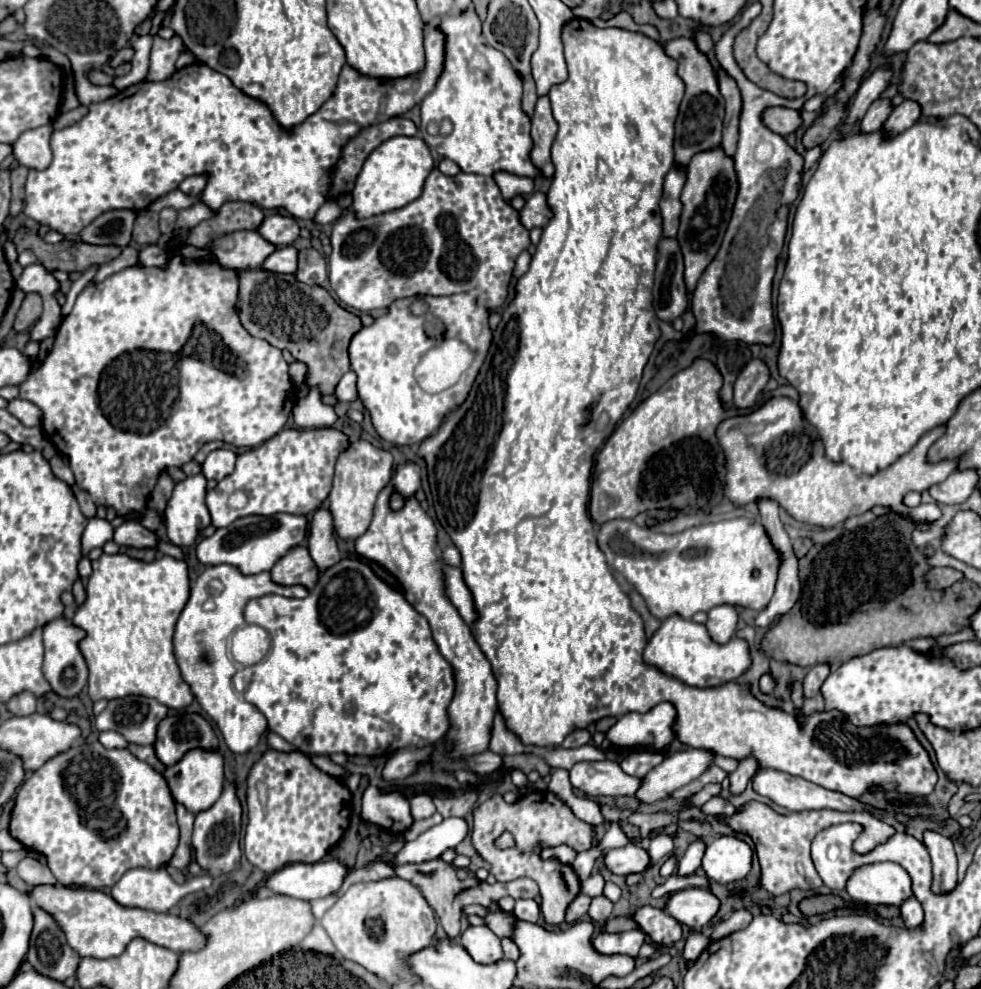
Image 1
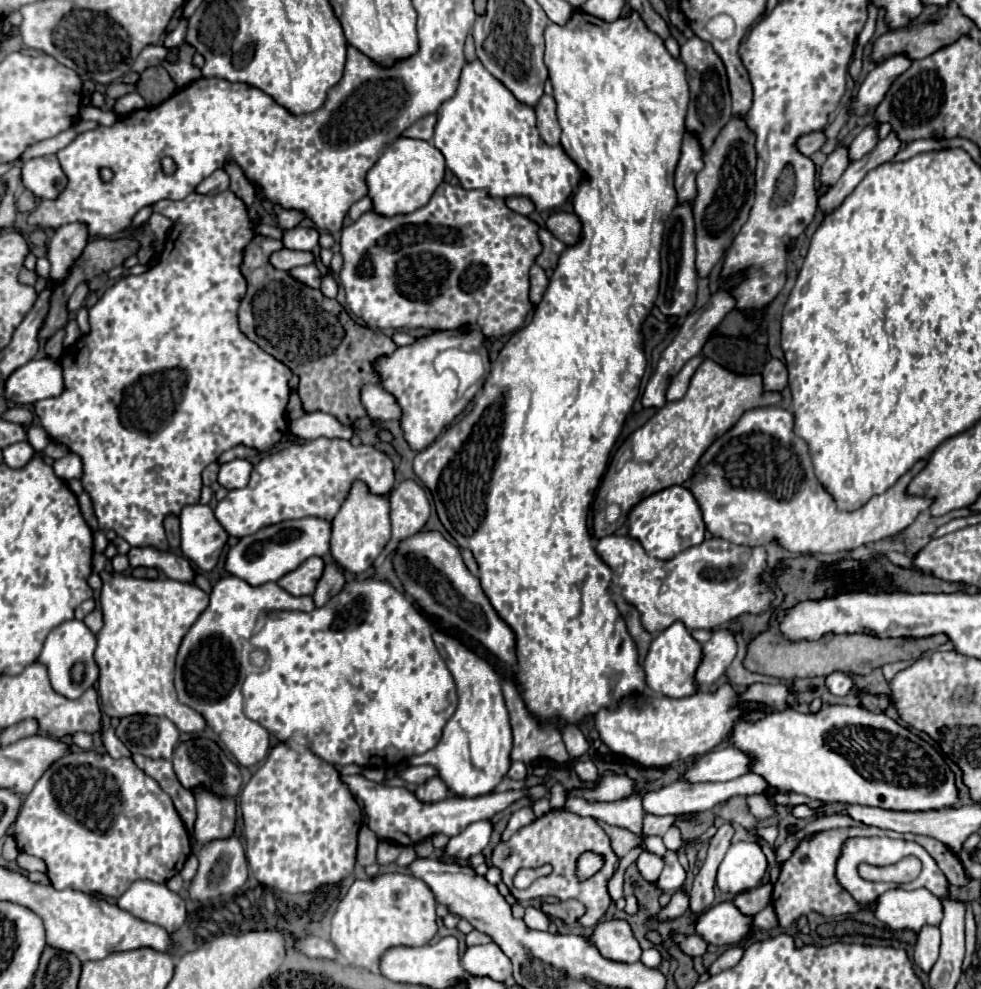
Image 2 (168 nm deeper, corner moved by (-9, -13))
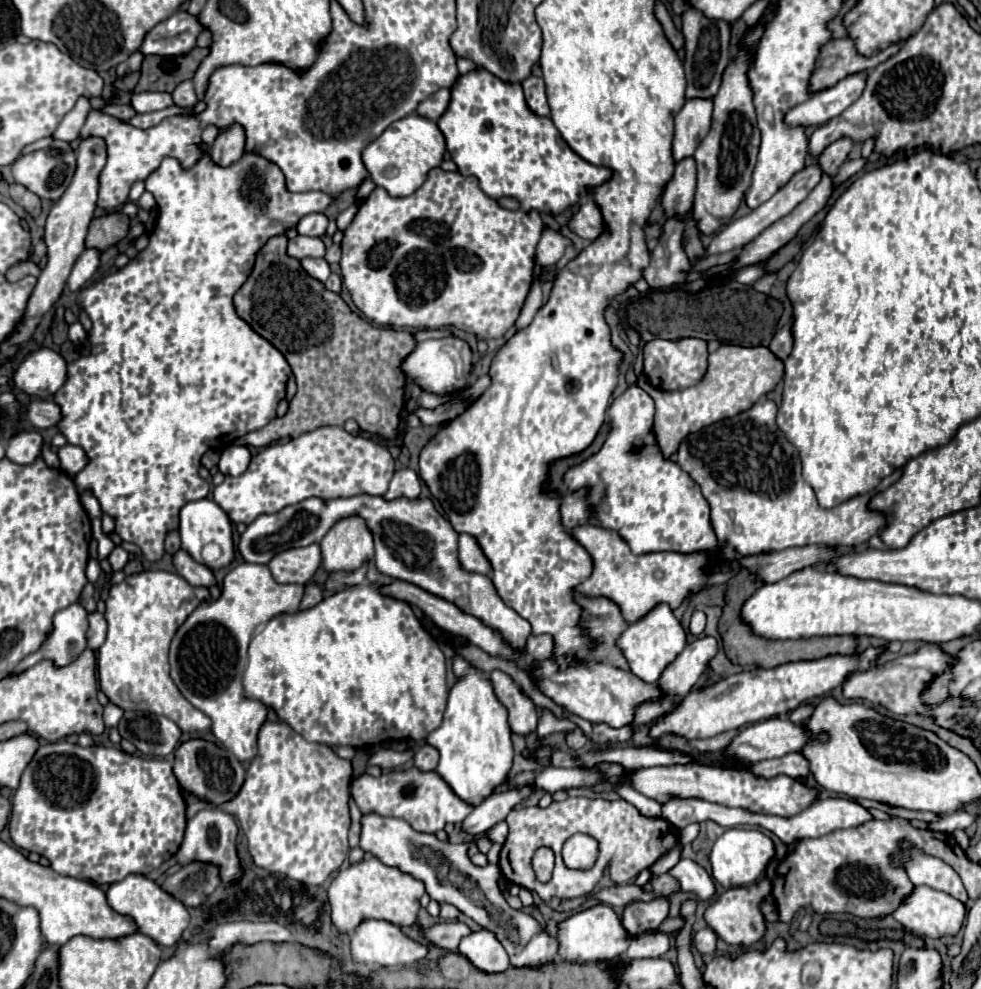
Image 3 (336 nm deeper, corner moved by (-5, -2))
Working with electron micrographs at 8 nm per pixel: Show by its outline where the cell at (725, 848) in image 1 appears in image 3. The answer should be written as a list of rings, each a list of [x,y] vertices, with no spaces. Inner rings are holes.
[[[726,829],[722,837],[712,847],[710,863],[712,863],[712,877],[726,889],[730,887],[742,887],[756,883],[768,865],[768,861],[774,855],[774,843],[770,837],[766,837],[758,829]]]

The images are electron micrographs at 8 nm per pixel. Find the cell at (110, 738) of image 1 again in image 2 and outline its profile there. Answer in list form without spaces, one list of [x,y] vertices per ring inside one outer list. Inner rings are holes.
[[[112,726],[102,734],[102,742],[104,742],[104,748],[108,750],[108,754],[110,754],[112,758],[124,758],[124,756],[130,756],[130,750],[122,744],[122,740],[116,736],[116,732],[114,732]]]

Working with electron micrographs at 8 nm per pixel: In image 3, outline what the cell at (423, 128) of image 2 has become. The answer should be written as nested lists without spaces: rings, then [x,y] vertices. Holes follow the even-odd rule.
[[[450,89],[436,91],[434,95],[430,95],[428,99],[424,99],[424,101],[416,107],[416,113],[418,113],[420,117],[426,117],[426,119],[430,119],[430,121],[436,121],[436,119],[444,113],[448,101],[450,101]]]

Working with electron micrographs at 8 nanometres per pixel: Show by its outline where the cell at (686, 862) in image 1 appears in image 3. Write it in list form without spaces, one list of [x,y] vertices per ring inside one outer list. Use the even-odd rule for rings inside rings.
[[[652,899],[650,903],[634,901],[624,909],[622,925],[632,937],[642,935],[646,931],[656,931],[658,925],[668,917],[668,907],[668,899]]]

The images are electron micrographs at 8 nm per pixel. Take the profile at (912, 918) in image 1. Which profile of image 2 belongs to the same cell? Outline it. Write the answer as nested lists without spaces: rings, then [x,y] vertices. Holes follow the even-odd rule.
[[[924,926],[918,932],[918,942],[914,948],[914,962],[922,972],[930,972],[938,960],[940,930],[936,926]]]

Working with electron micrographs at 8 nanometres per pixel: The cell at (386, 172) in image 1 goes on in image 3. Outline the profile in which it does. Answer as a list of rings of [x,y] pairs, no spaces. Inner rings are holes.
[[[412,113],[400,121],[394,121],[374,143],[370,143],[362,151],[362,161],[370,173],[370,179],[378,187],[386,189],[390,197],[408,197],[426,181],[428,171],[440,167],[444,151],[444,135],[438,125]]]

